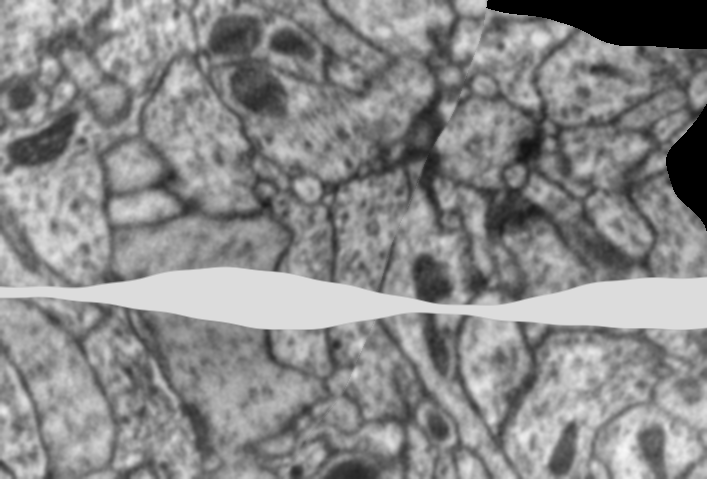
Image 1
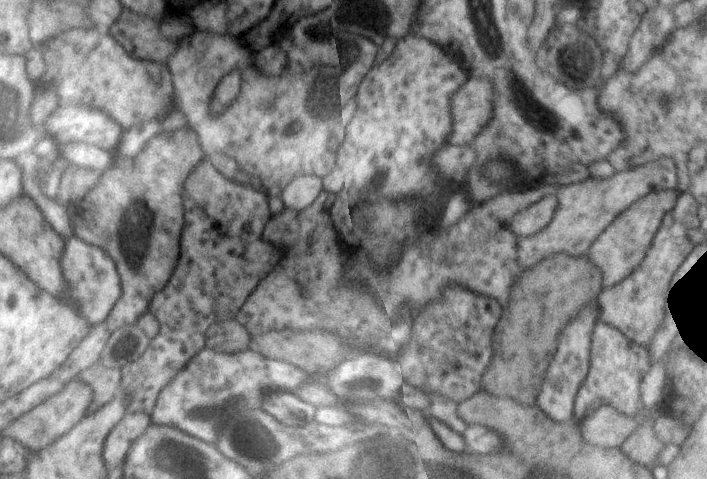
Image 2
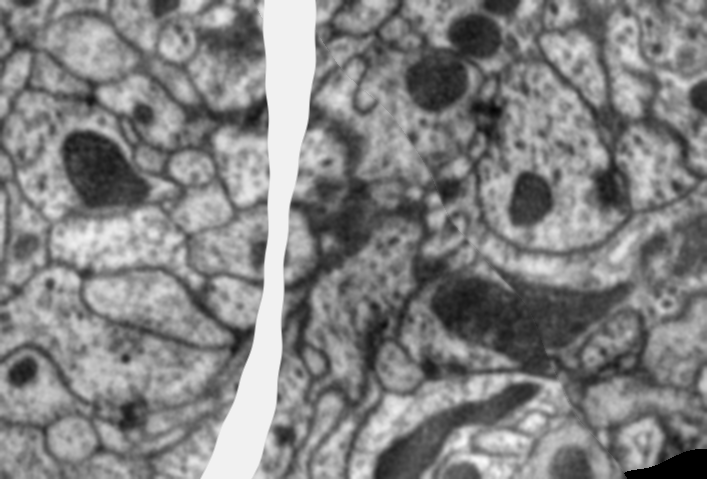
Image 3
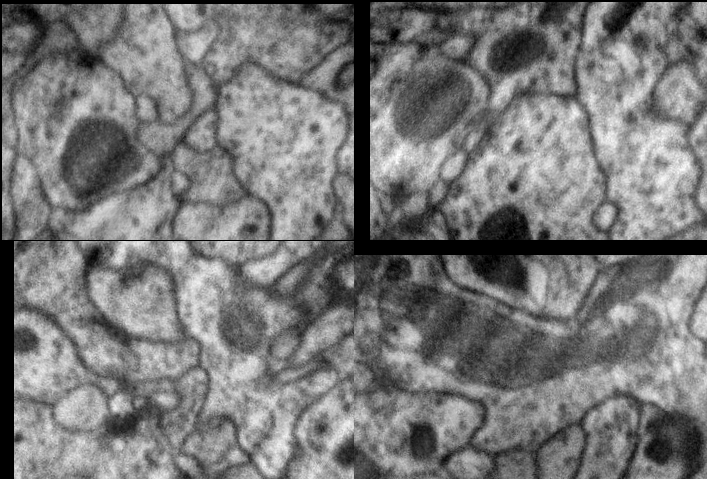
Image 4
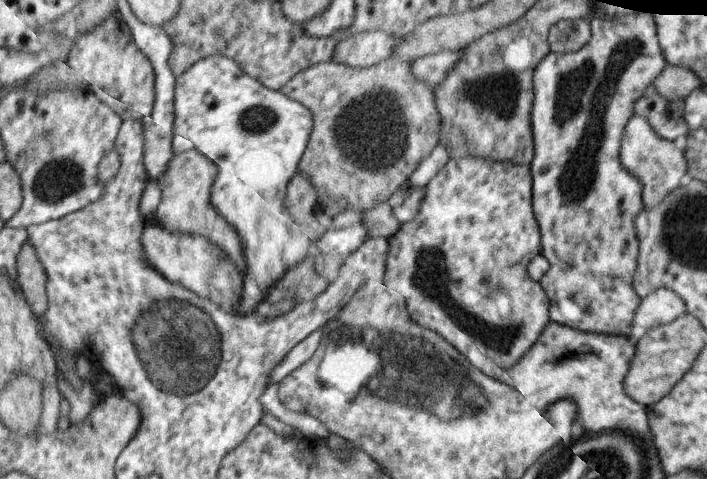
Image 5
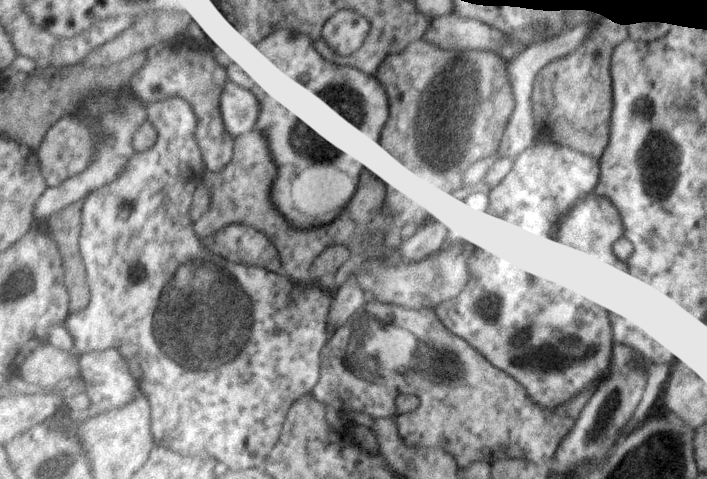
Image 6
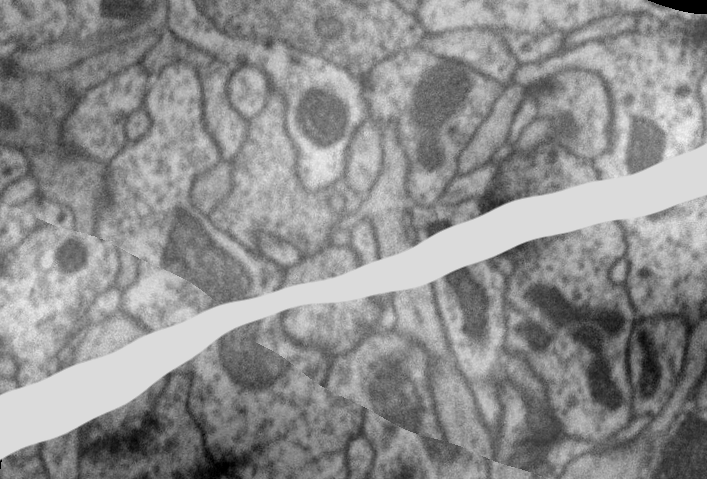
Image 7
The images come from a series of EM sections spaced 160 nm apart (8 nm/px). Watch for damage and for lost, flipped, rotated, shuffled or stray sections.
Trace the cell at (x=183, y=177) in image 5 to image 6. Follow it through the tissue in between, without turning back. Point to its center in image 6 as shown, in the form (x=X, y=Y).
(x=250, y=181)

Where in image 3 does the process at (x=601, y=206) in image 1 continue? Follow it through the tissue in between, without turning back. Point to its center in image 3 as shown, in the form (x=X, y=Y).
(x=146, y=238)

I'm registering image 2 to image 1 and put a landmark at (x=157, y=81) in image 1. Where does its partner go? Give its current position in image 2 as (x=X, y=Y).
(x=434, y=42)

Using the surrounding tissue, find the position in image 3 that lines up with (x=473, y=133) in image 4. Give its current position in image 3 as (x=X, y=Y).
(x=484, y=103)

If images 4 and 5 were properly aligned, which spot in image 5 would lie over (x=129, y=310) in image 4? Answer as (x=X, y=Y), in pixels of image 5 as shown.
(x=72, y=312)

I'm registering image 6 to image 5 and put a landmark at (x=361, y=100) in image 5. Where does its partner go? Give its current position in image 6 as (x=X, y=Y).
(x=434, y=88)

